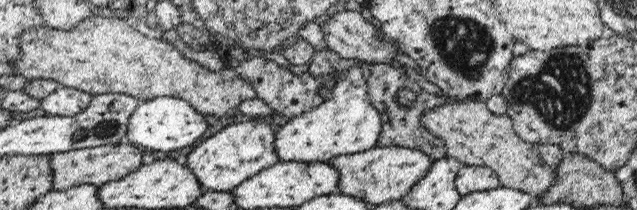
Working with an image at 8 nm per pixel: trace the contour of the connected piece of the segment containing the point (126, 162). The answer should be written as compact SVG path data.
M111 143L51 154L49 157L54 183L51 190L65 191L80 185L100 186L115 179L121 179L123 175L135 171L141 165L142 151L135 144Z

